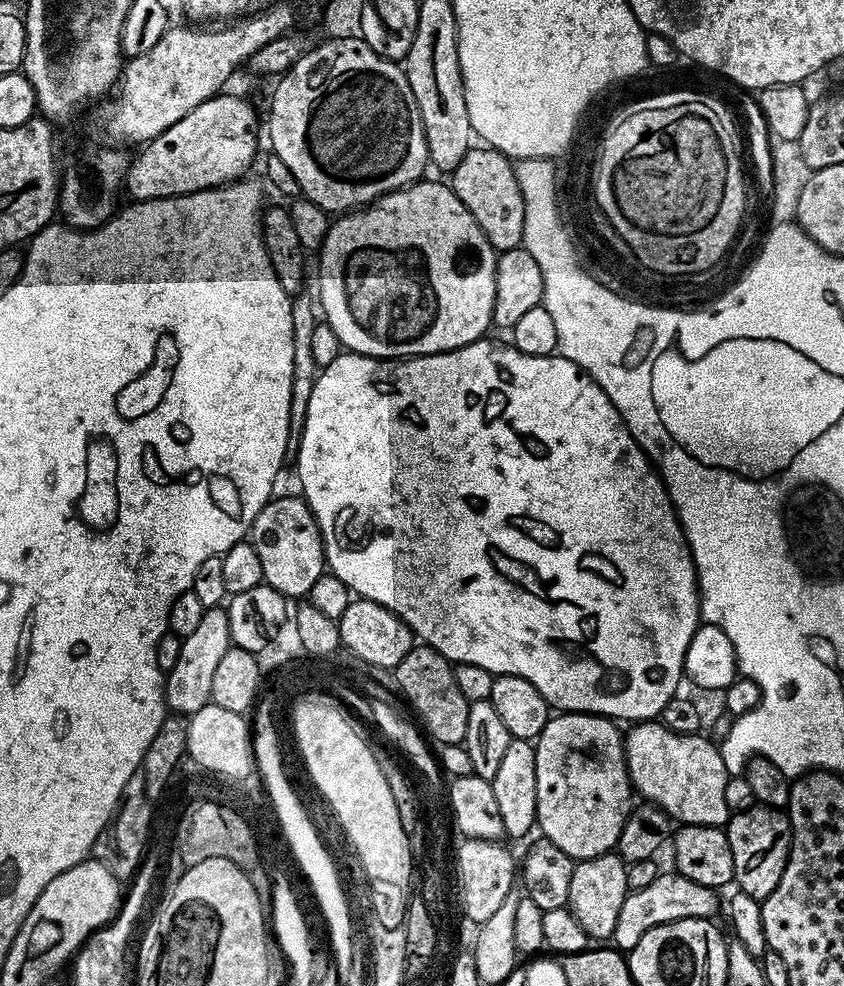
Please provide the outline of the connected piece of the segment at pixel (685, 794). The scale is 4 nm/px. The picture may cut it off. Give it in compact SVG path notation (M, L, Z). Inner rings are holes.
M656 720L636 722L624 736L624 757L628 767L628 779L632 781L632 787L640 792L645 801L657 804L667 816L681 825L707 824L709 826L727 825L730 819L728 812L728 800L724 795L728 792L728 780L730 774L724 765L724 759L719 747L704 737L704 734L691 736L690 734L678 734L670 730L666 725Z

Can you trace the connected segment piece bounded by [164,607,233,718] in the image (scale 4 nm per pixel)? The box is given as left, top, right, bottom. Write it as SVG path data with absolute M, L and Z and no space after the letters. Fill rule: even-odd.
M223 607L205 608L199 626L181 639L178 662L174 662L174 670L170 670L166 674L164 702L169 713L187 718L193 716L198 710L202 710L202 706L210 703L214 669L226 654L226 650L231 647L233 647L233 642L227 611Z

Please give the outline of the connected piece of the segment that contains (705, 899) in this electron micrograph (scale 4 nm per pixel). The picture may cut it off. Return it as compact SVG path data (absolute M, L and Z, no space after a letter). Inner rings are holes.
M675 870L661 871L660 876L654 878L654 882L650 882L650 886L645 886L637 892L629 891L626 902L622 902L622 911L618 914L618 923L615 924L612 935L615 947L621 953L627 954L634 946L638 946L642 934L646 934L646 930L654 930L654 926L686 918L707 920L715 917L715 912L719 908L721 911L722 908L722 900L720 904L716 896L719 896L717 889L702 886L690 878L681 876Z

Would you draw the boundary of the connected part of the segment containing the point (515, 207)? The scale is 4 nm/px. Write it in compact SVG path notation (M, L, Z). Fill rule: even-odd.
M469 148L466 158L462 158L450 174L450 187L462 206L474 214L474 222L478 222L482 234L486 234L497 253L521 247L524 239L524 203L516 170L509 157L503 156L497 148Z

